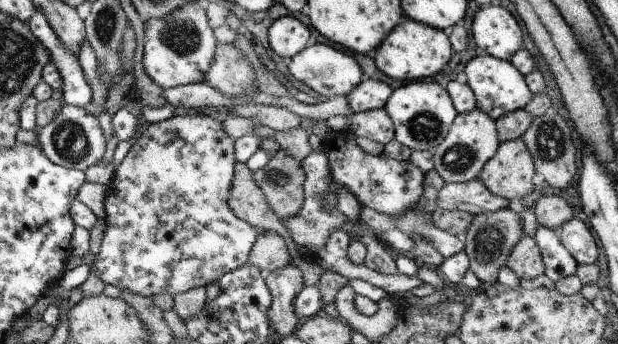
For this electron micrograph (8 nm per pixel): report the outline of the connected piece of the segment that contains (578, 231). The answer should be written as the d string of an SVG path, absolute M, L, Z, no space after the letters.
M576 217L562 223L558 229L562 245L574 257L579 265L595 264L598 259L598 247L590 229Z

